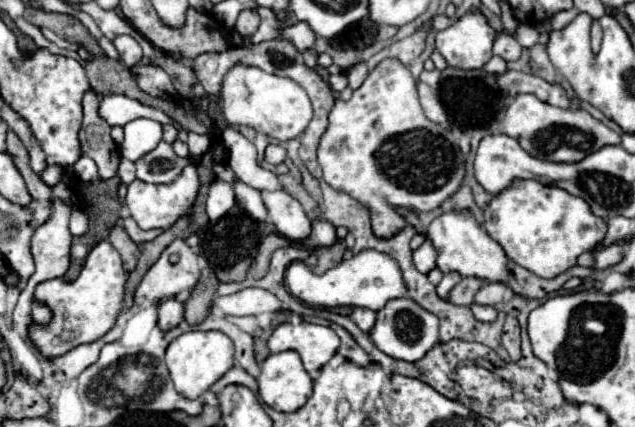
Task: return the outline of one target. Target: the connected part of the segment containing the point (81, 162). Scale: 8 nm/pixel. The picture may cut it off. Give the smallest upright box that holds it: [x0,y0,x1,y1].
[75,156,99,182]

